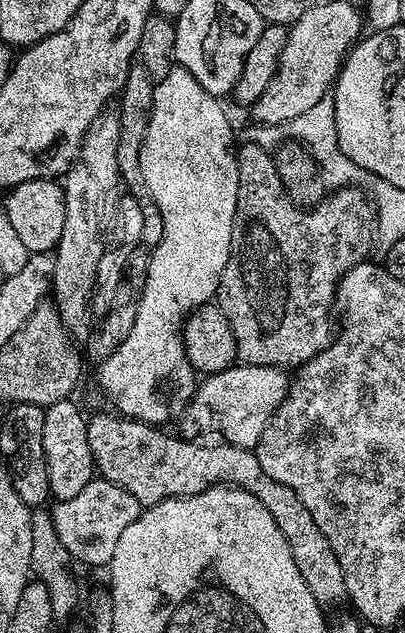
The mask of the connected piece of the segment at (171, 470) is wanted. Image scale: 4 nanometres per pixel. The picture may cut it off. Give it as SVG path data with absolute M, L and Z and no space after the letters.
M98 412L86 422L88 446L101 479L128 490L128 494L132 494L132 498L136 498L136 502L143 506L195 496L213 484L228 484L248 490L248 494L260 498L268 514L276 518L276 526L280 526L280 534L284 534L284 542L288 542L292 558L296 558L296 567L300 569L300 578L308 582L312 598L316 598L316 602L323 606L347 599L344 570L340 570L340 558L336 558L336 550L332 550L328 538L320 534L320 526L316 526L304 502L296 498L296 490L288 490L284 482L276 482L276 478L270 477L264 466L260 466L257 451L237 448L235 444L225 442L214 444L211 448L197 448L190 440L169 436L161 427L145 424L143 420L113 415Z

